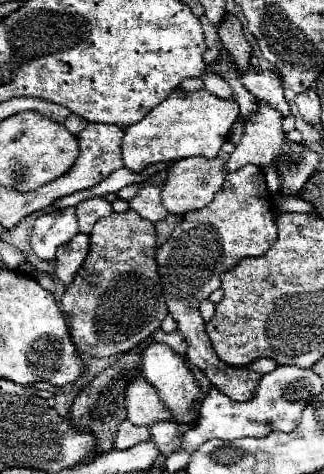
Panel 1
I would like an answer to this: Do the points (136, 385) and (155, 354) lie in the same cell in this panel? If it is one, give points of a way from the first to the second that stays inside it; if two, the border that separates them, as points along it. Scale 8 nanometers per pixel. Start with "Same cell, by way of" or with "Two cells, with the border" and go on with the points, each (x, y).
Two cells, with the border (140, 371), (159, 391), (160, 397), (171, 409), (174, 421)

